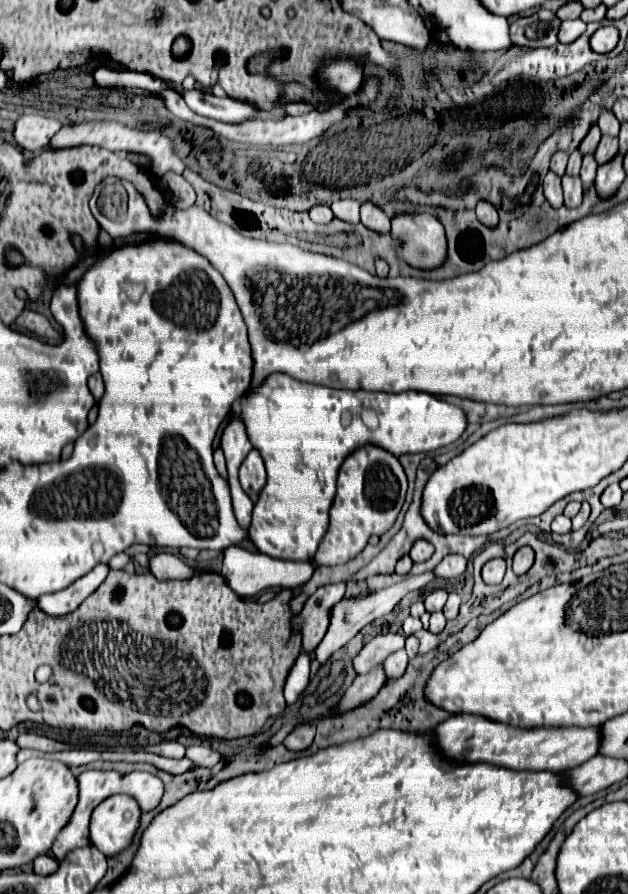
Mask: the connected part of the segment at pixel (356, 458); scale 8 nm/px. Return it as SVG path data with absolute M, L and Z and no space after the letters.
M364 444L354 450L338 472L338 492L330 508L330 528L322 538L314 562L316 566L338 566L360 554L372 534L382 536L402 510L408 478L400 460L384 448Z

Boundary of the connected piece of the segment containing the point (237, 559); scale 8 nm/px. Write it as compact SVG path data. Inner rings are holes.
M230 546L223 551L220 575L226 584L240 596L254 596L266 588L298 588L312 578L312 562L298 562L272 558L260 552L251 552L238 546Z

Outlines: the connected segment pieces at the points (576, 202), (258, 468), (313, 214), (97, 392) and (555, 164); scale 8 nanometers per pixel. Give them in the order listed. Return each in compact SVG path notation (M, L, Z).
M562 178L562 188L564 188L564 206L566 208L578 208L582 204L582 186L580 178Z
M252 450L246 460L240 466L240 484L244 488L244 492L248 496L256 496L260 494L260 490L266 484L266 470L264 470L264 462L260 458L260 454L256 450Z
M314 206L314 208L310 210L310 218L312 218L316 224L328 226L328 224L334 220L334 212L332 212L328 206Z
M94 374L92 378L88 378L88 386L90 386L90 392L92 392L92 396L96 398L96 402L102 398L102 394L104 394L104 382L102 376L100 374Z
M556 152L556 154L552 156L550 170L554 170L554 172L562 178L564 172L566 172L566 162L568 162L568 154L566 154L566 152Z

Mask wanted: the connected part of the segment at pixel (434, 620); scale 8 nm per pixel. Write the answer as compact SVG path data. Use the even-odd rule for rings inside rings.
M432 612L430 614L430 632L432 634L440 634L444 630L444 626L446 626L444 614L442 612Z

